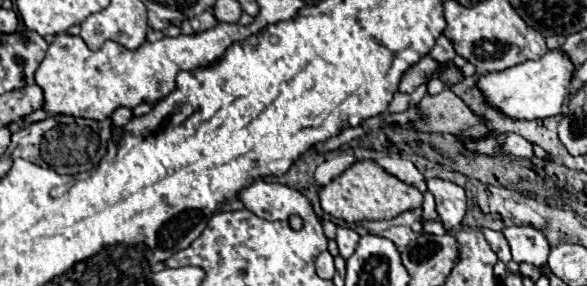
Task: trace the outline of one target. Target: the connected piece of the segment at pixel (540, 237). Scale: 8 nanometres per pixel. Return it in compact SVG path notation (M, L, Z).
M510 226L504 230L504 236L510 242L514 262L528 262L536 266L548 260L550 246L542 230L534 226Z

